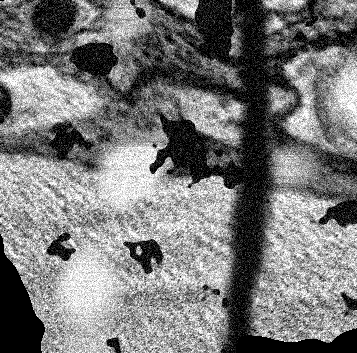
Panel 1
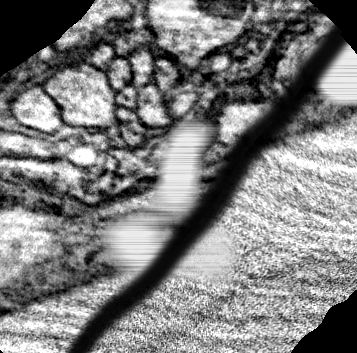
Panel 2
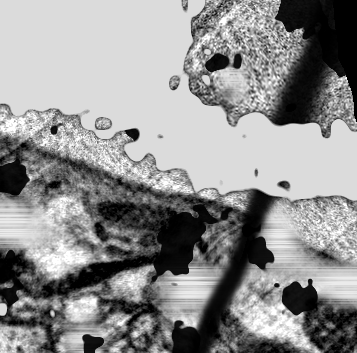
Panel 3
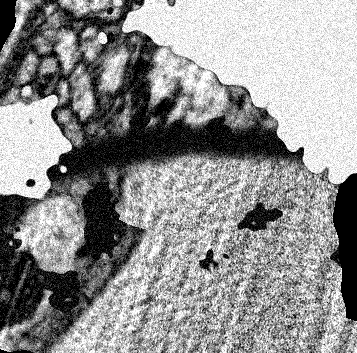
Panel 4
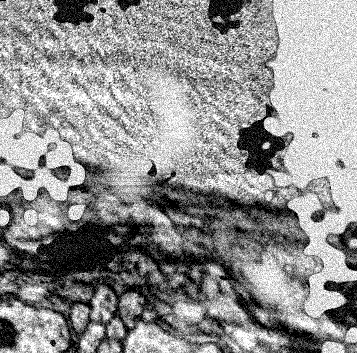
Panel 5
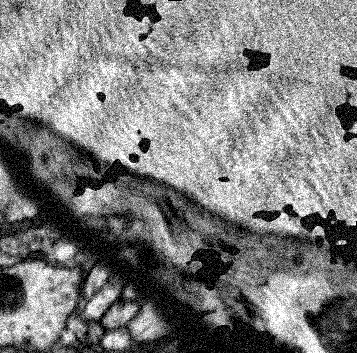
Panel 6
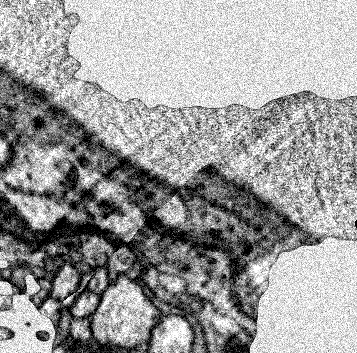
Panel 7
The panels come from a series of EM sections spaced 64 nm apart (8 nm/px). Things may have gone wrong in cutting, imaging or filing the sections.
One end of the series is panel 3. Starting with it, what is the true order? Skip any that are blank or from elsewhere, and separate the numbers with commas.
3, 4, 2, 6, 5, 7, 1

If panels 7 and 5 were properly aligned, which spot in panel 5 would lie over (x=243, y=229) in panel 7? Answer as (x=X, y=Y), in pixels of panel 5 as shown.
(x=224, y=231)

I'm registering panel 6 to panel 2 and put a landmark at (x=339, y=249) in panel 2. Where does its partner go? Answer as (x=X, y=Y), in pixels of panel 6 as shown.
(x=72, y=50)

